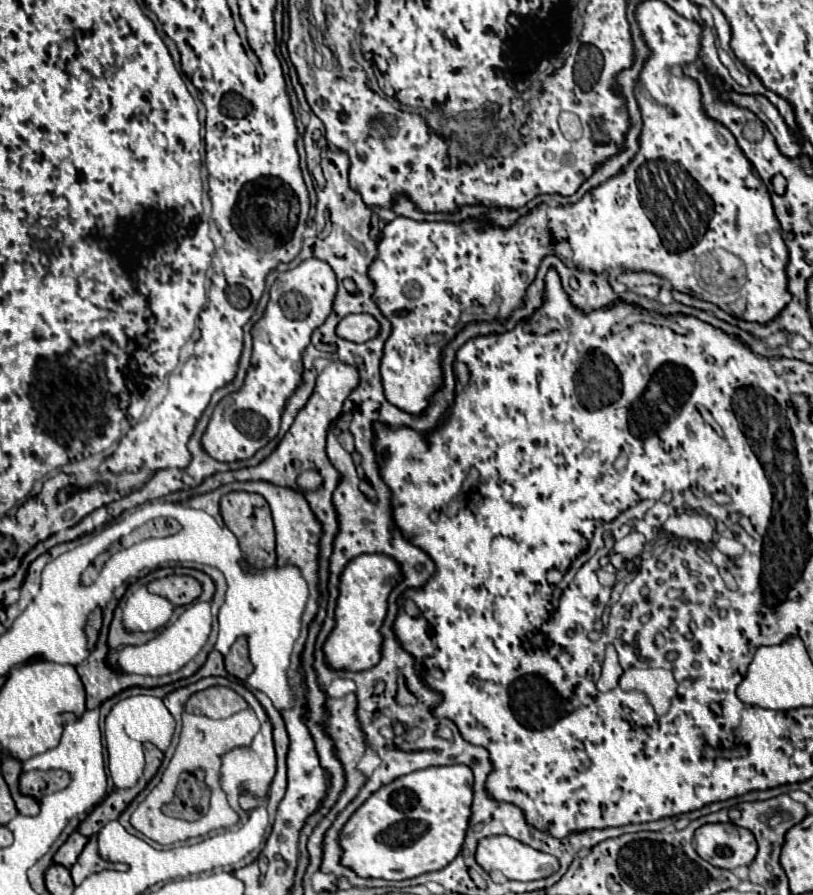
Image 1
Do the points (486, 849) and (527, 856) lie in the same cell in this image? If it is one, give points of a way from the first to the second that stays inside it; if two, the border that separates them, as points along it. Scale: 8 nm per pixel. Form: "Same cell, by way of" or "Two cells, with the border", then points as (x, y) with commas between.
Same cell, by way of (493, 848)

